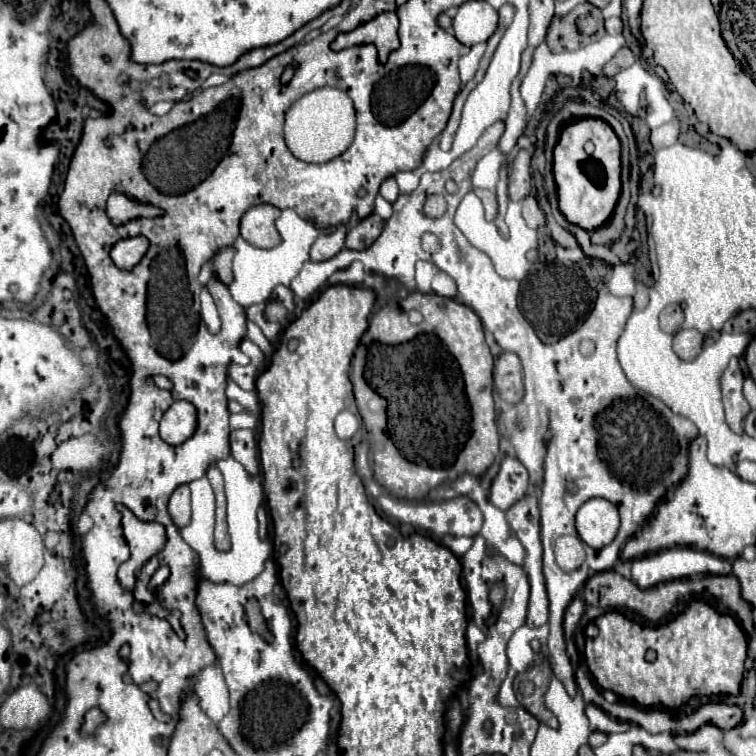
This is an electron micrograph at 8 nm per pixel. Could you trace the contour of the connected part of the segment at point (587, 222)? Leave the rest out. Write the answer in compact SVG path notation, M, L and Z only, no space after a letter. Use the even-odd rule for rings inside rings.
M601 118L569 120L553 148L553 176L557 184L559 210L571 222L585 230L603 226L621 192L621 144L617 134ZM589 142L589 156L587 156Z

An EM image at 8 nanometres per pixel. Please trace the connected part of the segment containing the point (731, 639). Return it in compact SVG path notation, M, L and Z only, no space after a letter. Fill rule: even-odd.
M705 598L693 600L687 604L685 612L677 614L673 620L659 626L645 626L637 620L627 618L625 614L613 610L595 618L599 626L599 636L585 644L585 660L595 682L603 690L611 690L625 700L635 700L643 706L661 706L661 708L679 708L691 696L709 696L709 694L739 694L743 664L747 658L747 636L731 614L719 612ZM653 650L657 656L653 662L645 660L645 652Z

